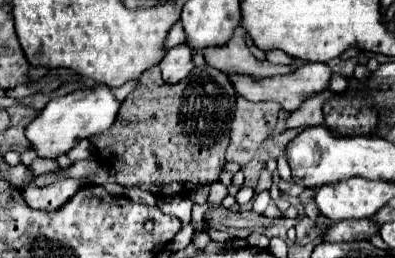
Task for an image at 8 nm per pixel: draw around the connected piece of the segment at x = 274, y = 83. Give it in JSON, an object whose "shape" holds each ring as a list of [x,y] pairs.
{"shape":[[[303,64],[299,66],[295,72],[285,74],[285,76],[271,76],[271,78],[253,78],[253,76],[229,76],[231,82],[235,84],[237,92],[241,96],[245,96],[251,102],[259,102],[259,100],[271,100],[283,106],[283,110],[293,112],[297,110],[305,100],[309,100],[311,96],[329,90],[331,84],[331,70],[327,64]]]}

